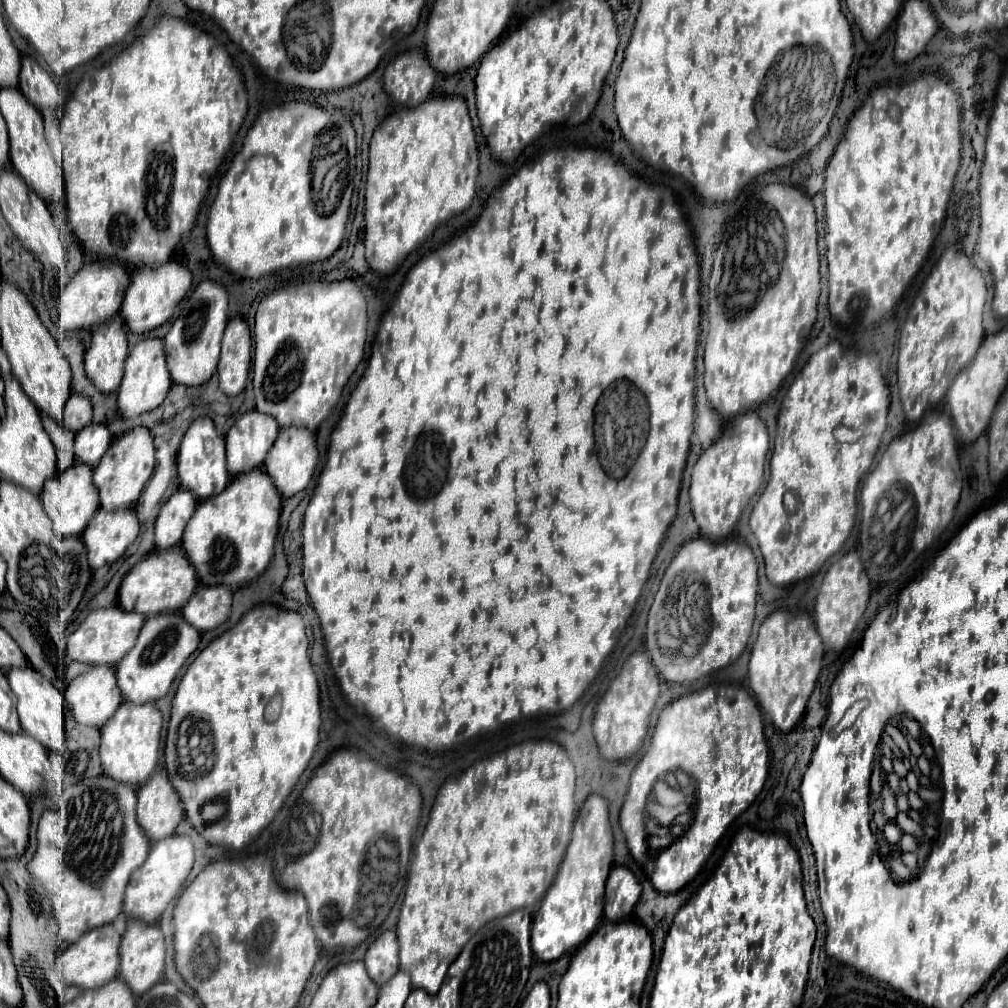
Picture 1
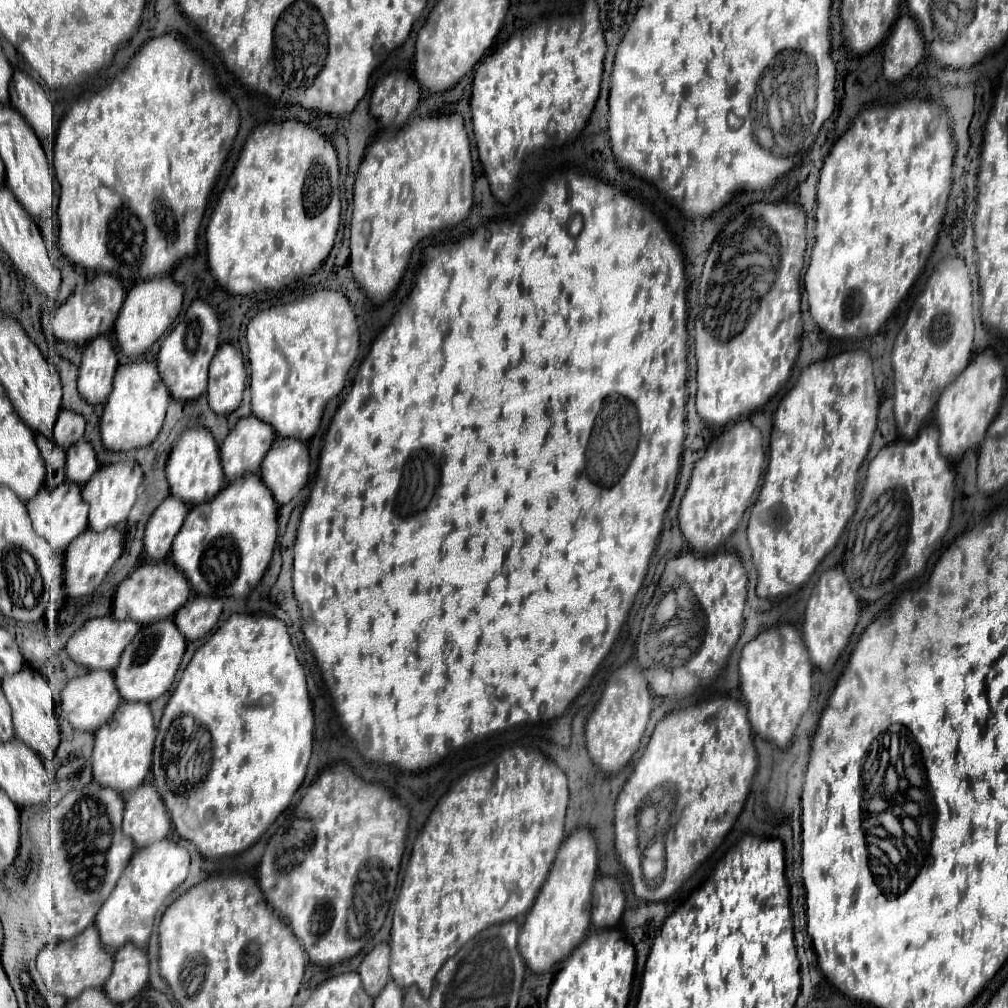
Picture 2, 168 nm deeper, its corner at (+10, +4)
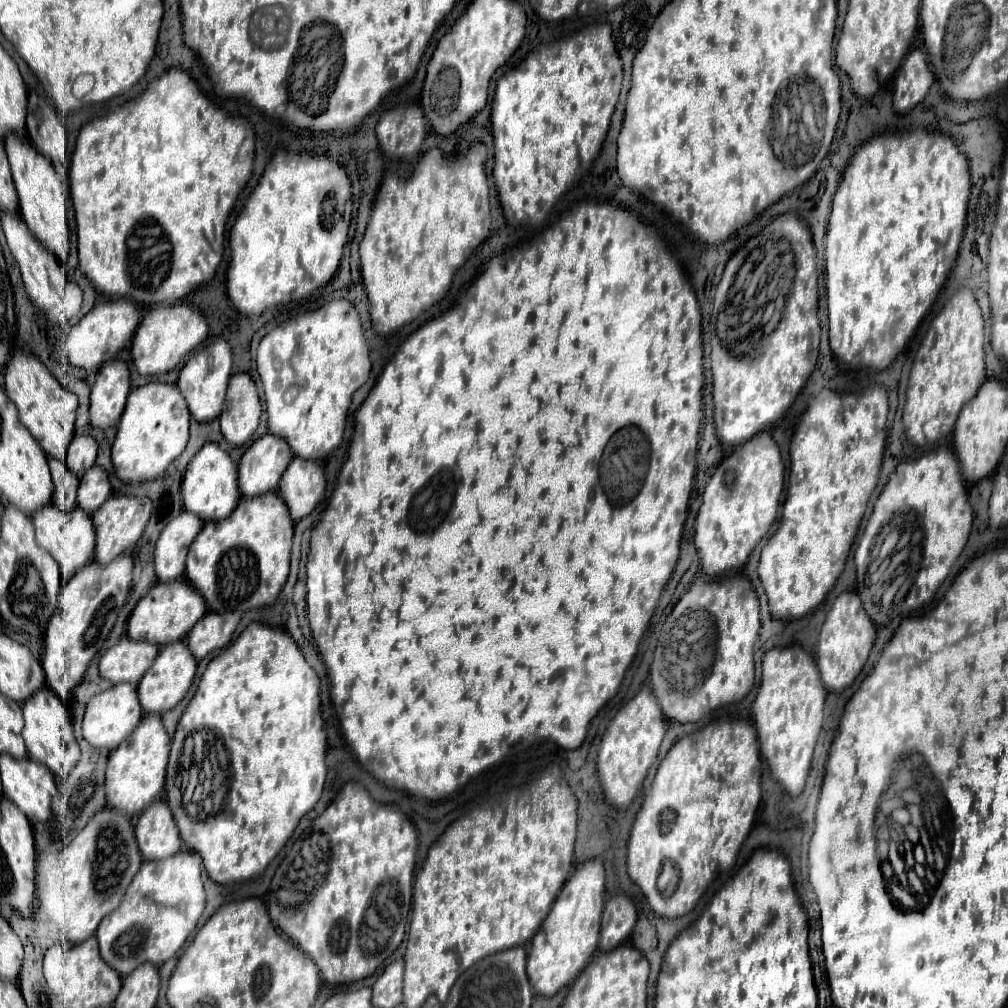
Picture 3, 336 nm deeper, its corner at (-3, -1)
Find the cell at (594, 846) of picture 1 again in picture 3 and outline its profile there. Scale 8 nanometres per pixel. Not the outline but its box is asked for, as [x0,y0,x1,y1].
[528,858,604,996]

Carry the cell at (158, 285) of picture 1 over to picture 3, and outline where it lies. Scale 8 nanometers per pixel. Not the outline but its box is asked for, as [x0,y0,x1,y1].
[132,304,208,376]

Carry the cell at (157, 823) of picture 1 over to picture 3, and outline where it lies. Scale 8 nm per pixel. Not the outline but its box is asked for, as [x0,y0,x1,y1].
[136,800,182,860]

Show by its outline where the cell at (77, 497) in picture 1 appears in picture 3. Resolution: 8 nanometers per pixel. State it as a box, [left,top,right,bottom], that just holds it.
[32,504,96,582]

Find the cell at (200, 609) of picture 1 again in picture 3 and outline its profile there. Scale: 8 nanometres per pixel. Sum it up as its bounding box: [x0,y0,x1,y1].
[186,612,240,660]

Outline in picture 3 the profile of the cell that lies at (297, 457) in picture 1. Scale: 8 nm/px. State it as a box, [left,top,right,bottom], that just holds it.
[280,456,326,522]

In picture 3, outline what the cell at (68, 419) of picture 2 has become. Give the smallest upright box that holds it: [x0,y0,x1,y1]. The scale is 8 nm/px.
[66,434,98,476]

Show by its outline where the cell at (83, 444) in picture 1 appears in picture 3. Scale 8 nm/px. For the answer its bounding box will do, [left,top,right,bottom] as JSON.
[78,466,112,514]

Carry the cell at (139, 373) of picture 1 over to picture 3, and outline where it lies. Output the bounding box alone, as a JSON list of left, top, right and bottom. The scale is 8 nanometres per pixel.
[112,382,190,484]

